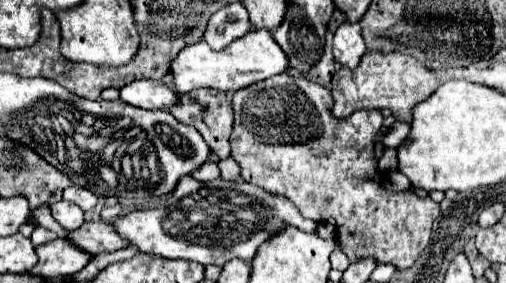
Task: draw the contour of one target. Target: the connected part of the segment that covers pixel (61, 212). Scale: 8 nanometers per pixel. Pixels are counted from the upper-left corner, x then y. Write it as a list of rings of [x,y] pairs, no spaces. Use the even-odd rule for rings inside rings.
[[[59,201],[51,207],[51,213],[57,223],[61,223],[65,229],[79,229],[83,225],[83,211],[71,203],[71,201]]]

